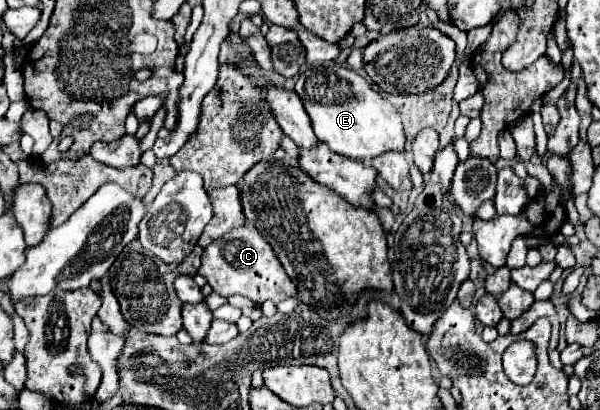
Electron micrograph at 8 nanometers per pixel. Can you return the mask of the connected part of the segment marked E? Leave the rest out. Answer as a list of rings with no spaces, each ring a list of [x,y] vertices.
[[[334,62],[310,66],[298,74],[294,90],[306,106],[316,138],[326,142],[336,154],[352,160],[372,160],[382,152],[404,150],[406,134],[398,110],[374,92],[358,72]]]

